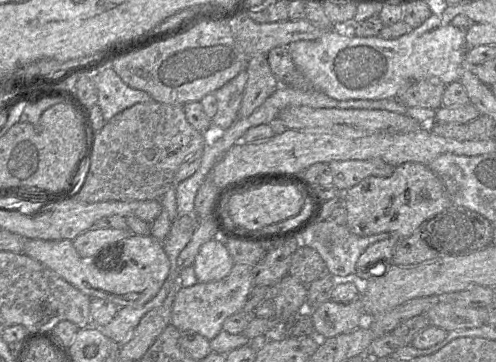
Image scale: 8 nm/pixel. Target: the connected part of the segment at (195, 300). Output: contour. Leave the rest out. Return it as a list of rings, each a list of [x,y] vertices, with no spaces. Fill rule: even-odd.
[[[234,264],[230,273],[221,280],[181,287],[172,305],[170,324],[180,332],[192,331],[210,341],[222,330],[228,317],[243,310],[253,286],[253,266]]]

